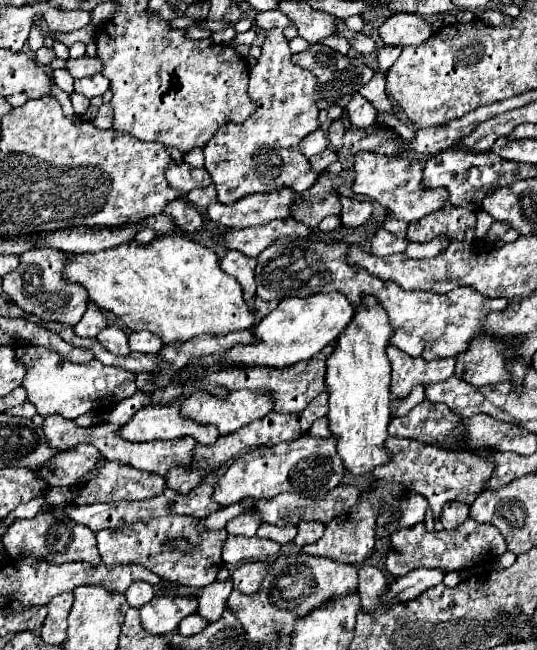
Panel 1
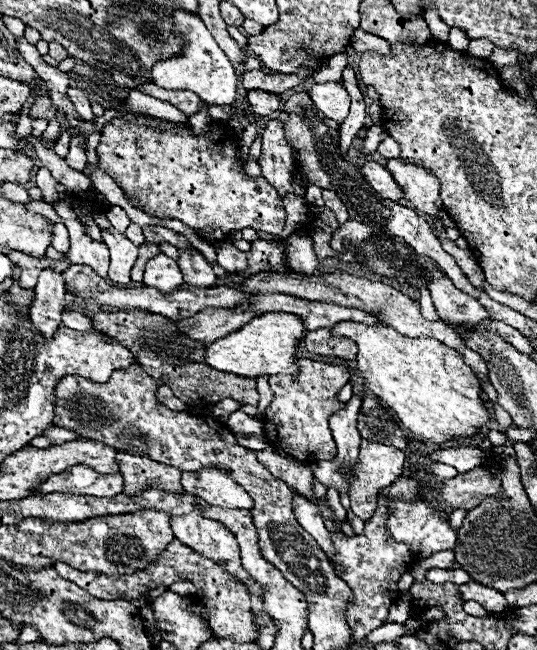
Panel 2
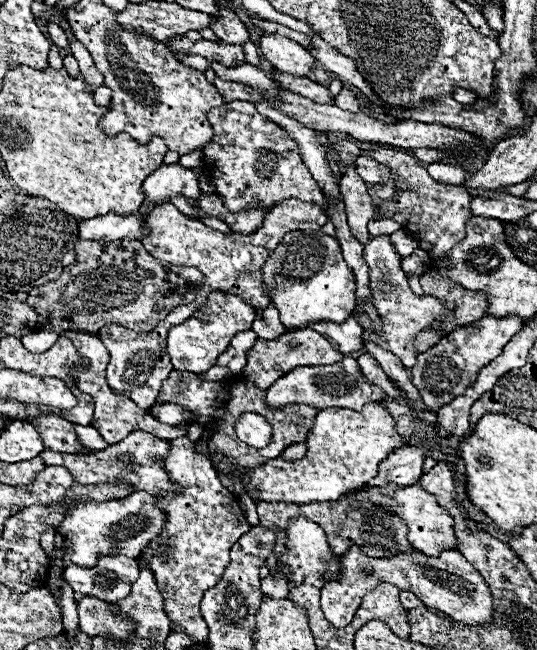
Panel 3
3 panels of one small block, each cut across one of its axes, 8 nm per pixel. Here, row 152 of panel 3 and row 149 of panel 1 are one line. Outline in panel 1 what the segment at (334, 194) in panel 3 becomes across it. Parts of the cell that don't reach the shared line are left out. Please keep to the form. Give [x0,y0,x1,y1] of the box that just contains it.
[298,130,328,158]

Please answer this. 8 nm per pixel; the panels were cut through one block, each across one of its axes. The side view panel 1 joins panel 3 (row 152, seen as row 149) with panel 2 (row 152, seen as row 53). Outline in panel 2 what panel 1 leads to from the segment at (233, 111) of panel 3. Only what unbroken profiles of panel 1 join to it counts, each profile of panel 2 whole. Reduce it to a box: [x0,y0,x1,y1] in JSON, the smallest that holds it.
[258,120,296,196]

